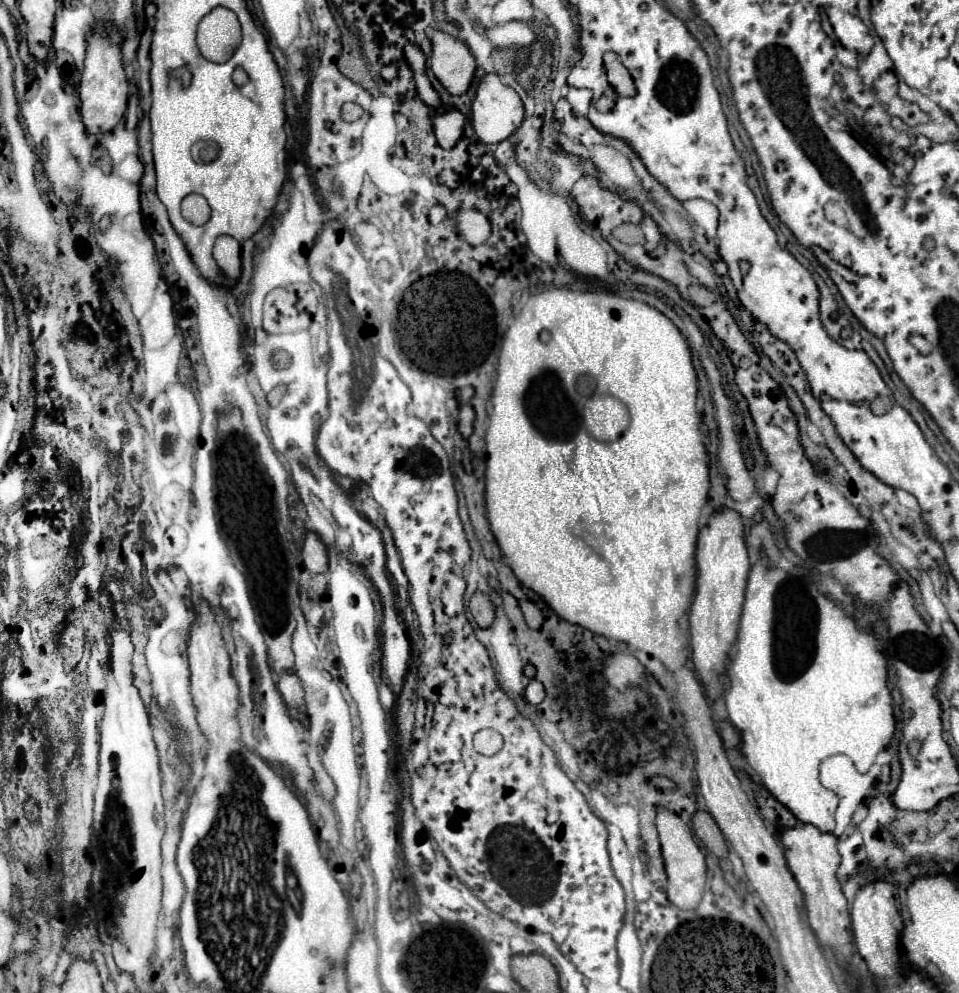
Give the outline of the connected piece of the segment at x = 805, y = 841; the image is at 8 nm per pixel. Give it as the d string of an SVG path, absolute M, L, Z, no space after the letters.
M801 825L793 829L785 829L781 833L781 841L785 847L787 865L799 885L799 889L805 895L805 909L811 929L815 931L817 939L821 943L827 943L833 947L837 963L843 967L849 967L853 947L851 947L851 921L847 911L847 899L841 891L841 883L837 879L837 869L841 865L841 855L837 851L837 837L821 833L813 825Z

